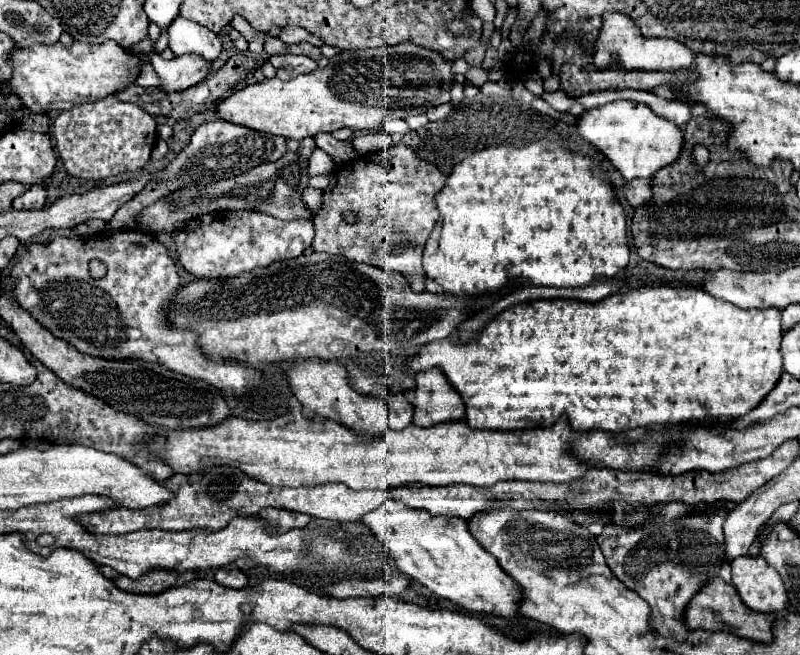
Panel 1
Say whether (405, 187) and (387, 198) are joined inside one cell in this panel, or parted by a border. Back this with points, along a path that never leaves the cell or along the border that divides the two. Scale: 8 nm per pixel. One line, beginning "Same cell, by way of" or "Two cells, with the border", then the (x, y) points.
Same cell, by way of (385, 194)

